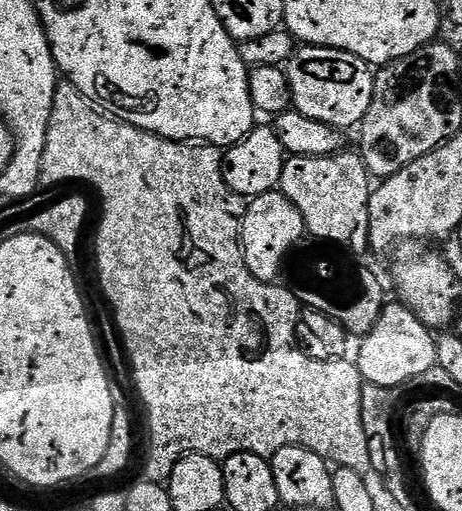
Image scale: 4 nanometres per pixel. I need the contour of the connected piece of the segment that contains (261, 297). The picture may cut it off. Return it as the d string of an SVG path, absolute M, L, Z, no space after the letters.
M63 80L53 96L53 112L49 116L49 128L45 136L45 156L41 156L40 183L46 186L59 186L62 182L88 182L95 186L99 198L103 201L103 219L99 222L99 231L95 234L95 266L99 269L99 286L115 313L115 326L123 337L123 346L127 349L127 358L131 361L131 370L135 373L135 386L139 389L139 398L147 409L147 430L151 433L151 451L147 454L147 467L142 477L148 482L166 483L173 468L187 454L200 454L216 460L222 460L240 454L253 452L257 456L271 459L281 448L286 446L304 446L317 456L326 458L336 467L353 468L364 474L371 469L369 460L369 440L365 436L365 424L361 420L361 400L365 385L358 365L351 360L326 362L317 360L303 351L299 345L300 299L296 291L286 290L275 282L262 282L249 272L245 264L243 247L239 241L239 228L243 214L247 211L247 202L240 194L235 194L223 179L224 151L218 146L192 144L190 142L171 142L147 130L138 130L128 122L108 116L93 103L73 83Z

